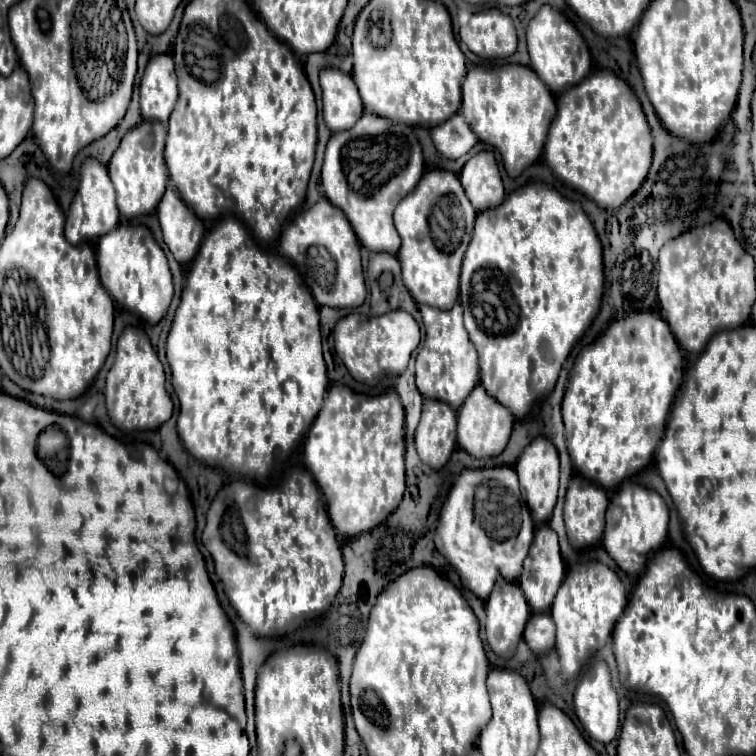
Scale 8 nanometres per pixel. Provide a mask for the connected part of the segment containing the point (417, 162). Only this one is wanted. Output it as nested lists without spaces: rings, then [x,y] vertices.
[[[365,112],[349,132],[329,138],[321,170],[323,196],[349,218],[359,242],[371,252],[397,254],[401,238],[393,226],[393,210],[423,176],[423,152],[413,128],[389,124]]]

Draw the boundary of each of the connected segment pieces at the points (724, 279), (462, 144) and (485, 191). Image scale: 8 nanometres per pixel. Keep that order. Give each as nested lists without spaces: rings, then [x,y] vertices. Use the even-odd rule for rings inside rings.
[[[715,220],[671,240],[659,254],[659,306],[677,344],[699,354],[713,332],[743,326],[755,302],[755,264],[735,240],[727,220]]]
[[[455,114],[445,124],[433,128],[431,140],[439,154],[443,154],[449,160],[461,158],[477,144],[477,136],[473,136],[473,130],[465,124],[461,114]]]
[[[479,152],[473,156],[465,164],[459,178],[467,198],[477,212],[497,208],[503,202],[505,192],[493,152]]]

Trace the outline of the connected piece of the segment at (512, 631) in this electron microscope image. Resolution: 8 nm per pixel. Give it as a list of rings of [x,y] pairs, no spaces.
[[[497,580],[489,600],[487,600],[487,622],[485,638],[497,656],[511,658],[523,638],[525,624],[531,616],[529,604],[517,584]]]

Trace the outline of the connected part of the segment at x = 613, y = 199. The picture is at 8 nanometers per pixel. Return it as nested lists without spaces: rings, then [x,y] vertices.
[[[611,70],[593,72],[581,84],[577,84],[577,88],[567,88],[557,98],[557,116],[549,128],[545,144],[545,162],[553,174],[557,174],[557,178],[565,180],[571,188],[585,194],[597,206],[605,210],[617,210],[621,204],[625,204],[625,200],[643,184],[649,172],[651,154],[653,138],[645,114],[641,112],[641,104],[637,104],[637,98],[627,82],[615,76]]]

